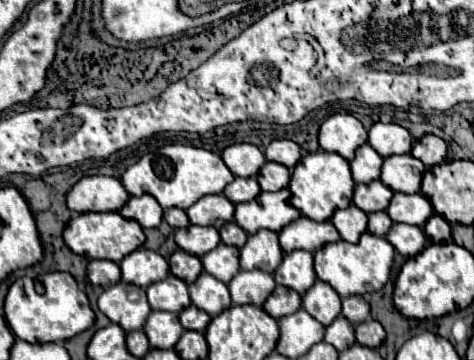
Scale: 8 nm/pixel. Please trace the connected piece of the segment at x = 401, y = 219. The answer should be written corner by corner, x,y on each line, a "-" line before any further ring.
395,193
393,201
387,207
387,213
395,223
423,227
425,221
433,215
433,207
431,207
429,199
421,193
415,193
415,195

